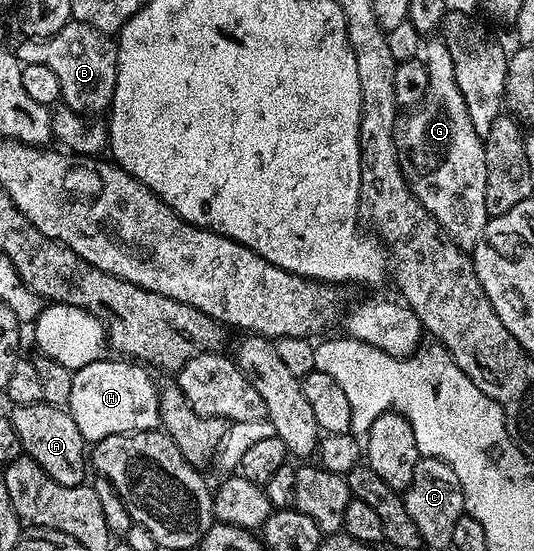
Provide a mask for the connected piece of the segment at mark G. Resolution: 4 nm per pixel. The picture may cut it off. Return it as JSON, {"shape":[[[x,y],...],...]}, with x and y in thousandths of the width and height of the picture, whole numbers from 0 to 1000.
{"shape":[[[822,67],[801,69],[790,80],[788,105],[803,132],[803,162],[796,162],[792,185],[764,200],[742,229],[747,305],[781,365],[803,379],[830,421],[860,448],[886,452],[916,396],[908,379],[906,247],[895,245],[878,220],[837,80]]]}

